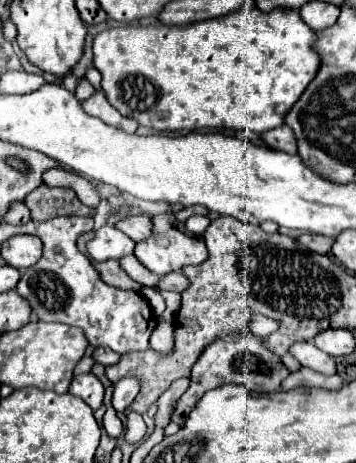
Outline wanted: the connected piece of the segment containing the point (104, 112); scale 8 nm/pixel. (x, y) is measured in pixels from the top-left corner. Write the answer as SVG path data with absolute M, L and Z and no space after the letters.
M95 90L93 96L89 96L87 100L81 102L81 108L89 114L89 116L95 116L99 120L103 120L105 124L113 126L113 128L119 128L127 134L133 134L137 130L137 122L133 118L125 118L121 116L105 98L105 92L103 90Z

